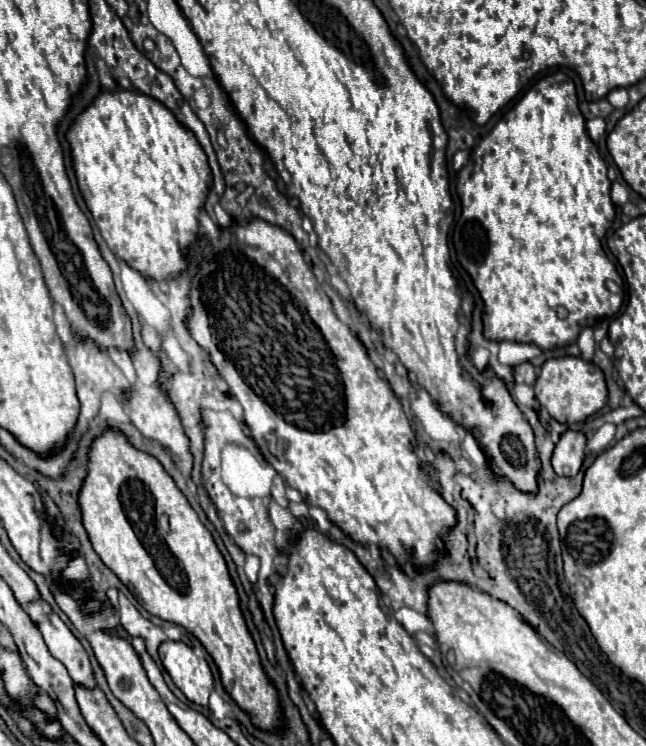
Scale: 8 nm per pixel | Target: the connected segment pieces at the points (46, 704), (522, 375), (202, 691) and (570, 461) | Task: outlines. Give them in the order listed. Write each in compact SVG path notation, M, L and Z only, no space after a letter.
M39 694L37 700L35 700L35 704L37 704L37 708L41 708L43 712L47 712L51 718L57 716L57 712L55 712L55 704L53 704L53 700L51 700L47 694Z
M525 362L525 364L517 364L515 368L515 382L525 382L525 384L533 384L537 376L535 368L531 362Z
M171 640L159 646L159 656L175 686L187 696L187 700L199 706L207 706L209 696L215 688L207 660L197 658L187 644Z
M567 430L561 434L561 440L553 452L553 468L559 476L577 476L585 460L587 438L583 432Z

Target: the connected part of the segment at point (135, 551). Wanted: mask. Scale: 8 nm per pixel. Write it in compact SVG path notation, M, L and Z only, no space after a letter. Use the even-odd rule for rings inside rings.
M105 428L101 436L97 436L91 442L91 448L89 448L87 476L79 490L79 508L83 516L83 526L87 528L93 550L99 554L103 564L107 564L107 568L129 588L129 592L137 598L137 602L149 614L159 616L161 620L175 622L199 638L199 642L215 660L221 672L225 690L245 712L249 712L249 716L259 728L271 730L279 726L281 708L277 704L277 692L261 668L255 642L239 610L239 598L231 582L227 564L221 552L217 550L213 536L201 524L195 510L191 508L183 492L177 488L169 472L163 468L163 464L155 456L147 454L145 450L135 448L121 430ZM127 480L129 480L127 504L123 504L121 486ZM163 514L169 518L169 530L159 528L159 518Z

